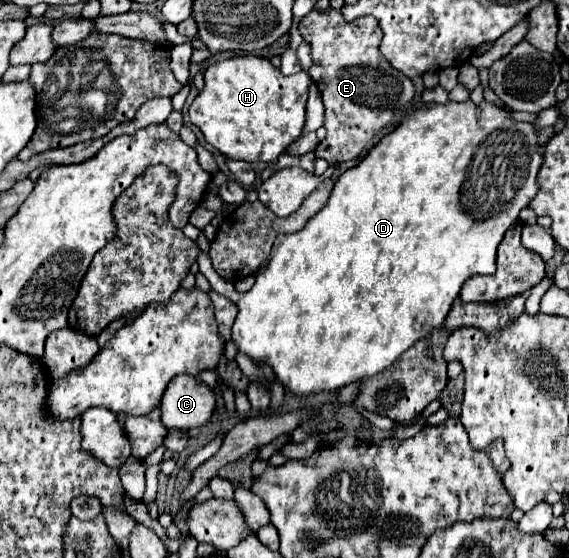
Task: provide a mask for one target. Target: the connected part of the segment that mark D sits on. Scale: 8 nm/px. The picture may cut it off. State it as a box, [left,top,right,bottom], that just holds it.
[197,100,543,396]

